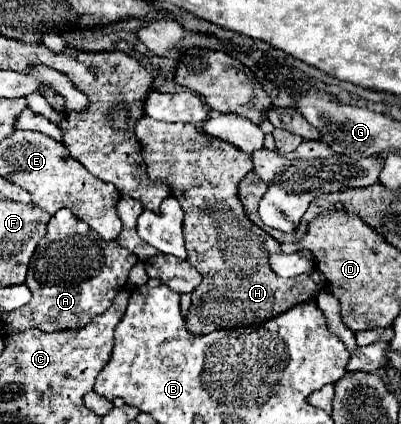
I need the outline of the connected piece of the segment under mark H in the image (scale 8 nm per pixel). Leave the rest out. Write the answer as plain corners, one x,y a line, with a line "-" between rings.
147,115
141,121
137,121
135,135
143,145
149,175
153,179
157,177
165,181
171,189
171,195
181,203
185,211
183,235
187,239
187,251
189,251
187,259
203,277
201,285
193,293
193,305
187,317
187,329
191,333
205,335
215,329
235,329
243,325
265,323
285,313
287,309
317,297
319,287
309,275
283,279
277,273
273,273
273,269
269,269
269,255
281,251
279,243
245,217
243,205
237,197
241,177
245,177
253,169
251,155
241,153
233,149
233,145
203,133
203,129
199,129
193,123
161,123

